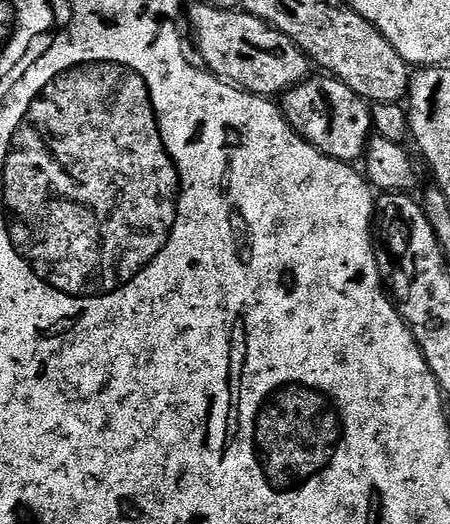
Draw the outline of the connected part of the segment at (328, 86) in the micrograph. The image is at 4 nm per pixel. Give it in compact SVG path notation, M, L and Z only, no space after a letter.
M326 72L309 76L282 95L281 109L288 121L299 134L323 154L339 162L355 164L366 155L372 145L373 132L372 107L349 84Z

